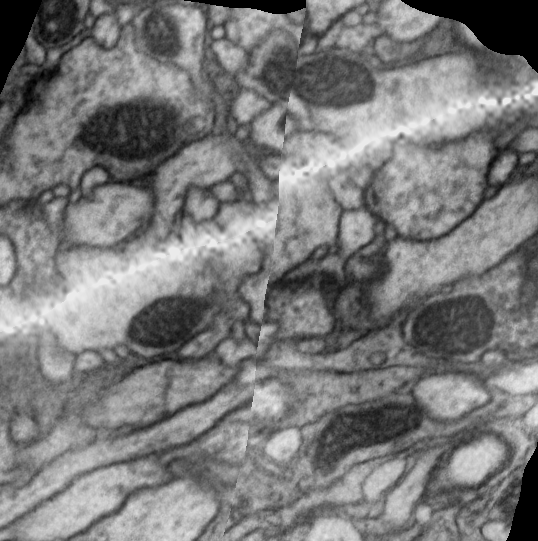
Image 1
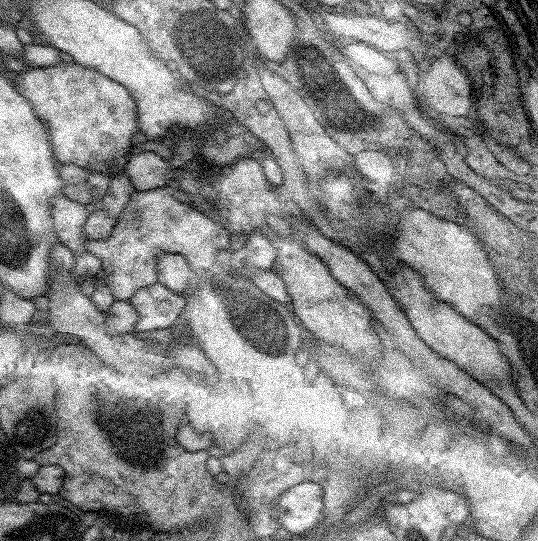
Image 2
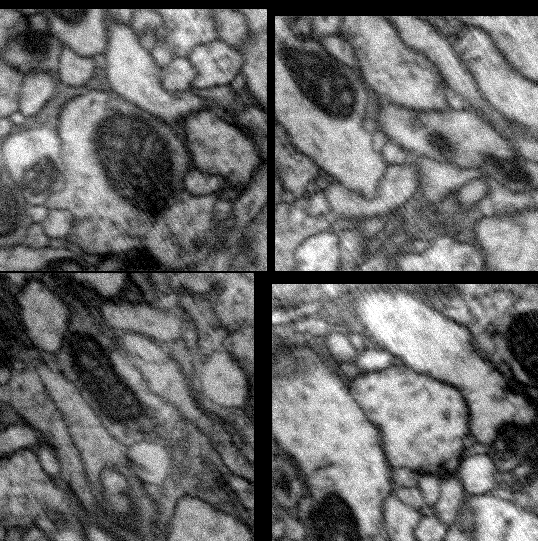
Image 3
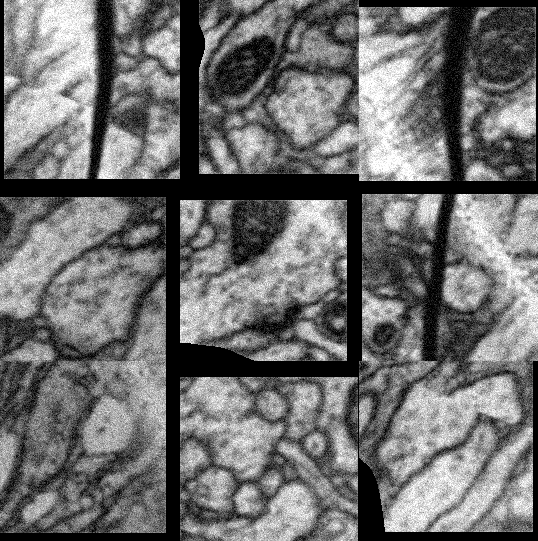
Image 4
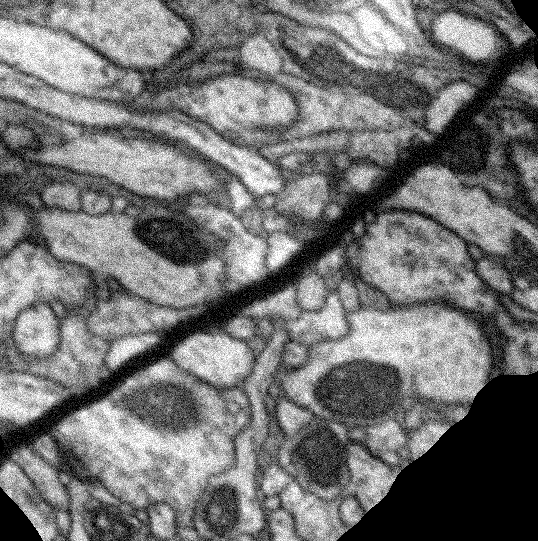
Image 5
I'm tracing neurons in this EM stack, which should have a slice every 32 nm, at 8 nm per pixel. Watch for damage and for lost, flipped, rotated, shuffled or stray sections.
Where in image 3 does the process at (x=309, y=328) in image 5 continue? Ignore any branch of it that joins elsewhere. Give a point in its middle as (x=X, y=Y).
(x=400, y=520)

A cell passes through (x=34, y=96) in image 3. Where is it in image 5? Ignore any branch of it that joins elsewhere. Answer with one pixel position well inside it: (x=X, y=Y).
(x=274, y=478)

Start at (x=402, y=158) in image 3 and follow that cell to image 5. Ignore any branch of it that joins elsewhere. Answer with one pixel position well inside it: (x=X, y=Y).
(x=93, y=203)

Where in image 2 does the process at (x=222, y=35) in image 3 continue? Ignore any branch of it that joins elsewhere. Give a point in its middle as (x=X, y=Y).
(x=173, y=273)

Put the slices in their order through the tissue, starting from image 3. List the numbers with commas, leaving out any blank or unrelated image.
3, 2, 1, 4, 5

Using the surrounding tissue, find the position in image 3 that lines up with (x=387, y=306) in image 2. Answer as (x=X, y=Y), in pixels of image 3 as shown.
(x=455, y=70)

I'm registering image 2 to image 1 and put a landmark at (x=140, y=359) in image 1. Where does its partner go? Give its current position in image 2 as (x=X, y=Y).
(x=303, y=335)

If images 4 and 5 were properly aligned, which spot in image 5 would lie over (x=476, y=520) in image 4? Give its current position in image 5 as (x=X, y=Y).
(x=53, y=113)

